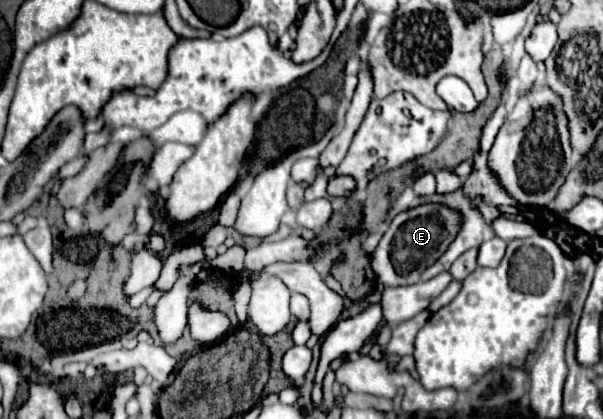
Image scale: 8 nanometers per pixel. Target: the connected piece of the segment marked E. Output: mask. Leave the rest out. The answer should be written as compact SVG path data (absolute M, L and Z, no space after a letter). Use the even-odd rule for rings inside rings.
M423 204L409 212L399 214L389 230L383 234L377 250L373 252L373 270L383 286L407 286L421 278L421 272L433 264L453 242L457 234L459 214L437 204Z

